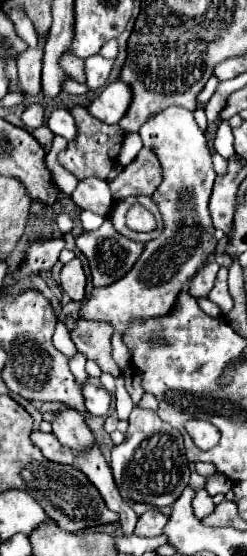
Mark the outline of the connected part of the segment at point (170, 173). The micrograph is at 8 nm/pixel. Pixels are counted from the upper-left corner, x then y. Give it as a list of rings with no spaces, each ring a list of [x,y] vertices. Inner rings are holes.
[[[167,107],[159,115],[153,115],[141,125],[139,135],[143,145],[153,149],[163,167],[163,183],[153,193],[153,199],[163,215],[163,233],[145,245],[141,259],[133,269],[109,287],[93,289],[81,303],[79,317],[89,321],[109,323],[114,328],[111,338],[113,359],[119,367],[129,365],[127,347],[121,341],[123,327],[129,319],[149,319],[165,315],[171,311],[177,293],[187,285],[187,281],[199,271],[211,253],[215,253],[217,239],[213,235],[213,225],[209,219],[209,195],[215,181],[215,171],[211,155],[207,149],[207,139],[197,127],[191,111],[183,107]]]

